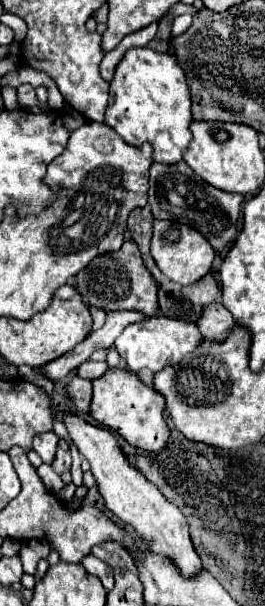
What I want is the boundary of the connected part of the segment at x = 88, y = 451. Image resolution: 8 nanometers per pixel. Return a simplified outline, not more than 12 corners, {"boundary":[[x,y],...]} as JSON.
{"boundary":[[63,423],[89,461],[107,509],[169,555],[203,569],[187,519],[107,429]]}

